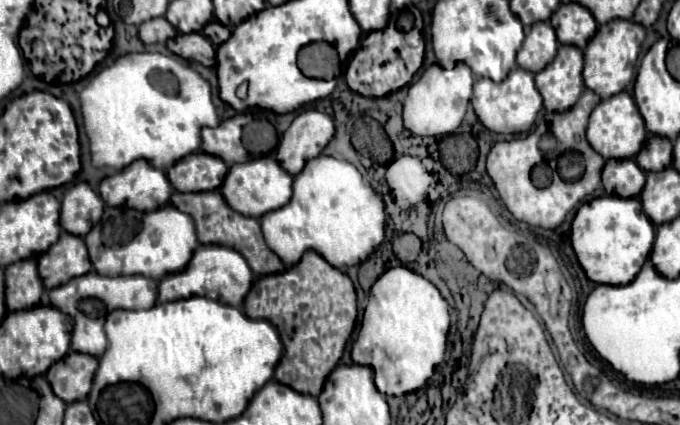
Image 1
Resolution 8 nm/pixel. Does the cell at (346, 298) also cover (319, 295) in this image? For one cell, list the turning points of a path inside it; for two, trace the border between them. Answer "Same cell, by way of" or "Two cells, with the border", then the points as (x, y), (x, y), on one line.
Same cell, by way of (340, 299)

